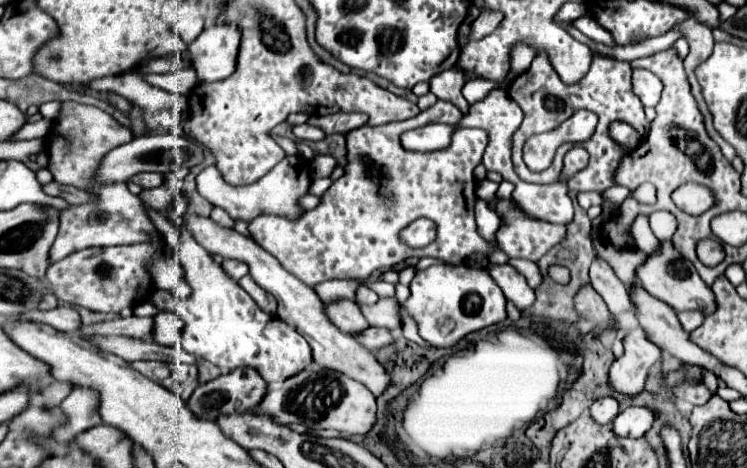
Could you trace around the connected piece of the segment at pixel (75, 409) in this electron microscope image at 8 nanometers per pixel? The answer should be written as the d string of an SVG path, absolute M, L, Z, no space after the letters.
M73 389L65 401L59 405L59 409L69 417L67 425L59 427L53 435L55 441L63 445L71 445L75 437L95 425L101 425L101 417L97 411L99 405L99 395L91 389Z

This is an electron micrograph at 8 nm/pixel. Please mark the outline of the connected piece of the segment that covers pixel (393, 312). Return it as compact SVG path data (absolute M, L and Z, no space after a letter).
M393 297L379 299L375 305L359 305L359 309L365 315L367 323L373 327L387 327L391 331L401 329L399 303Z

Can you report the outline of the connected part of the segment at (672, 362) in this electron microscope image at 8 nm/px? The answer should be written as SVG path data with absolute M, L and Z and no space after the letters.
M665 355L663 361L661 361L661 371L663 371L663 375L667 375L667 373L671 373L671 371L679 371L679 369L683 369L683 367L685 367L685 365L683 365L679 359L671 357L671 355Z

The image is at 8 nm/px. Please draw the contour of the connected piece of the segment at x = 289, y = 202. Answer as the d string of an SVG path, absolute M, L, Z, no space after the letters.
M301 155L283 157L283 161L277 163L265 177L261 177L253 185L243 185L243 187L233 187L233 185L225 183L215 165L203 169L197 175L197 191L209 203L227 211L231 219L245 221L245 223L251 223L251 219L255 219L259 215L279 215L285 219L299 219L299 215L303 215L303 211L305 211L299 205L299 199L309 193L309 187L311 187L311 167Z

